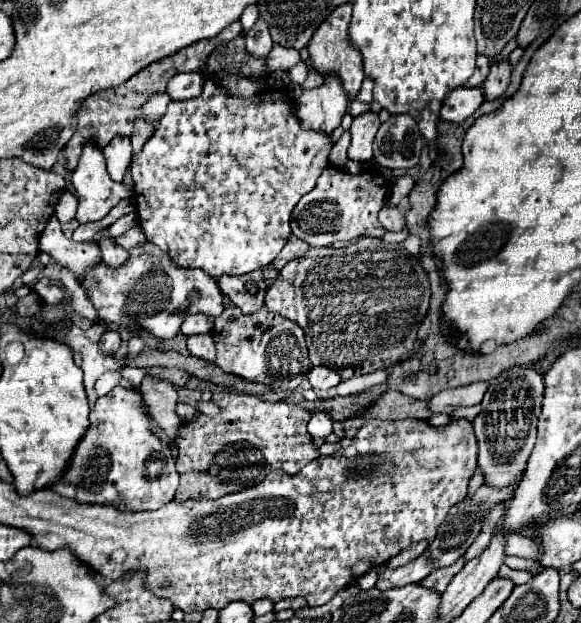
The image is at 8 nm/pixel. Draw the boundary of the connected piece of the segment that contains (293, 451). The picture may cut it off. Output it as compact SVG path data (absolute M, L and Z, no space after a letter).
M216 392L212 398L222 408L222 414L184 422L184 430L180 430L180 442L176 444L176 470L180 474L176 502L190 498L216 500L260 484L272 470L280 468L294 474L318 456L312 436L306 430L308 418L312 416L310 410L240 392Z

